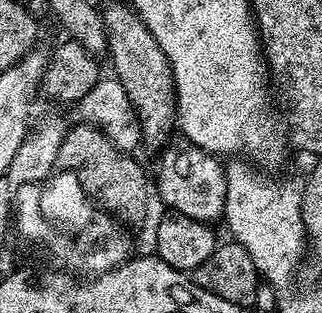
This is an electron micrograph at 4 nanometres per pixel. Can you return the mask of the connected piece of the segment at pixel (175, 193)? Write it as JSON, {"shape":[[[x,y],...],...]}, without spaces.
{"shape":[[[190,142],[171,143],[158,154],[153,180],[168,210],[189,215],[198,221],[213,223],[222,216],[225,195],[228,194],[227,172],[216,155],[197,148]]]}

